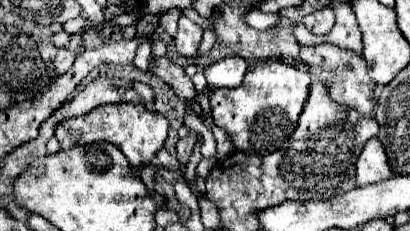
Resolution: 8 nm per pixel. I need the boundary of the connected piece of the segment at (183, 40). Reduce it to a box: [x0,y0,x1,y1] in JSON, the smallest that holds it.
[174,16,204,56]

